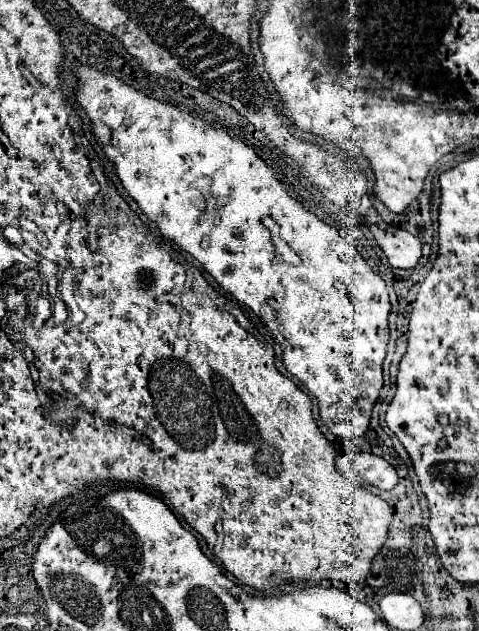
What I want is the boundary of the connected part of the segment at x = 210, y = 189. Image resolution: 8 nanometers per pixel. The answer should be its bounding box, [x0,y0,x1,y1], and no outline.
[76,66,390,438]

